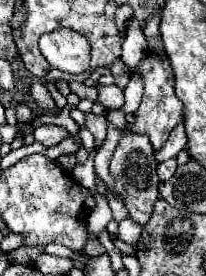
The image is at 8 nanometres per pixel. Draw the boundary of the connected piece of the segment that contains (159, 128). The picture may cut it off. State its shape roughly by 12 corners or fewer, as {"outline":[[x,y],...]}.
{"outline":[[167,58],[141,62],[145,92],[131,130],[163,148],[183,118]]}

